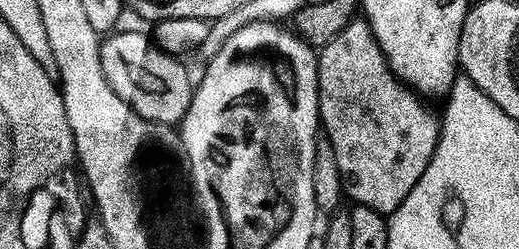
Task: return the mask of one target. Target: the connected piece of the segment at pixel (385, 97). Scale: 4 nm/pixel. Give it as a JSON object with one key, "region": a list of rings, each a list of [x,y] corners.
{"region":[[[354,17],[341,32],[335,34],[335,37],[331,37],[329,43],[320,48],[317,55],[317,109],[319,112],[319,123],[323,128],[324,138],[328,139],[329,144],[335,149],[335,161],[339,161],[339,173],[341,174],[344,194],[348,198],[350,195],[353,198],[352,202],[354,204],[362,203],[378,211],[380,215],[388,217],[400,205],[403,199],[407,197],[411,189],[415,187],[416,182],[423,175],[423,171],[427,169],[427,165],[435,153],[438,139],[441,138],[441,124],[438,112],[437,114],[433,112],[425,103],[428,102],[422,96],[418,95],[413,88],[405,86],[397,78],[395,72],[389,68],[389,62],[385,60],[383,49],[375,41],[373,31],[364,18]]]}

